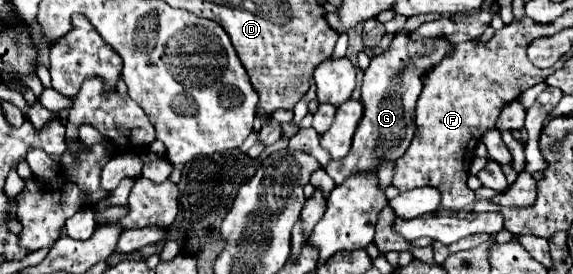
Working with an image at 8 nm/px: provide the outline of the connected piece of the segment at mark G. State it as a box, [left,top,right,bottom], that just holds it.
[325,29,453,183]

